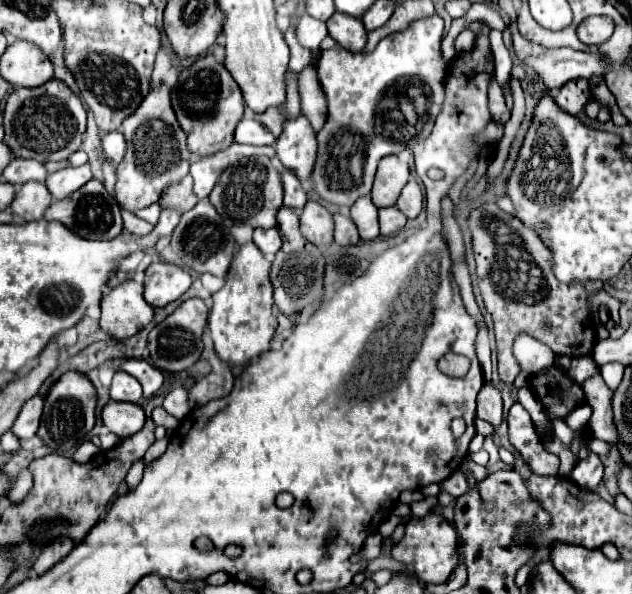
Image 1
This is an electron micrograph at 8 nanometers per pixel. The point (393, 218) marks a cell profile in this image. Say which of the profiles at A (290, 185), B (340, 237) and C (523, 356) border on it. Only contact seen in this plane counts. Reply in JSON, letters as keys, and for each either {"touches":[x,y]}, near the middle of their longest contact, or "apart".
{"A":"apart","B":"apart","C":"apart"}

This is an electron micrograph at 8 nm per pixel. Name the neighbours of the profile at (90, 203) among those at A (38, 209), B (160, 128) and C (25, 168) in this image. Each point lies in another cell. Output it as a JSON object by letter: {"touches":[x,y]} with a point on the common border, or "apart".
{"A":{"touches":[47,208]},"B":{"touches":[116,201]},"C":"apart"}

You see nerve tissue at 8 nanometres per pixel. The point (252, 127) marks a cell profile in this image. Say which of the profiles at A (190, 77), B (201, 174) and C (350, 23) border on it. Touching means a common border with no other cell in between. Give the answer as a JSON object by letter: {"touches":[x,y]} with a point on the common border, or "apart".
{"A":{"touches":[236,126]},"B":{"touches":[253,144]},"C":"apart"}

